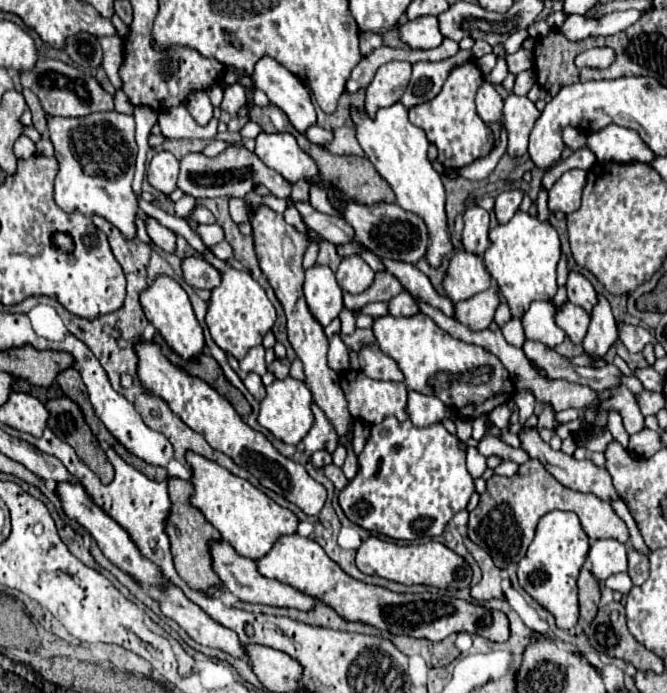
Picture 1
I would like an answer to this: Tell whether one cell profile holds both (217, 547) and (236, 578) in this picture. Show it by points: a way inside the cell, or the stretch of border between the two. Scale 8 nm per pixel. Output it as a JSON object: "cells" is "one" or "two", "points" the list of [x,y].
{"cells":"one","points":[[237,563]]}

